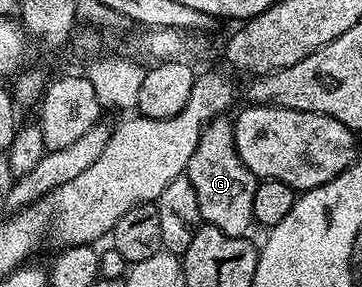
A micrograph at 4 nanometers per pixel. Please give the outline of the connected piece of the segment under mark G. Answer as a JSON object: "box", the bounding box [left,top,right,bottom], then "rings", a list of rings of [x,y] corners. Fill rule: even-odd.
{"box":[185,115,257,237],"rings":[[[220,115],[204,124],[185,176],[193,183],[193,191],[197,191],[199,215],[206,224],[234,237],[244,236],[248,232],[246,229],[252,228],[253,191],[257,178],[245,163],[241,163],[235,146],[235,127],[226,116]]]}

